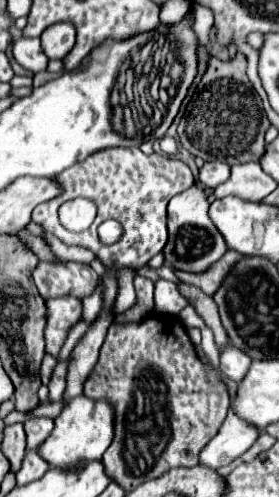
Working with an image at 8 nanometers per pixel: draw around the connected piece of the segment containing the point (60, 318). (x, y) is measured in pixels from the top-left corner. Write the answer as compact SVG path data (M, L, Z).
M64 296L64 298L50 298L46 300L46 352L58 358L60 348L70 332L82 318L82 300Z

